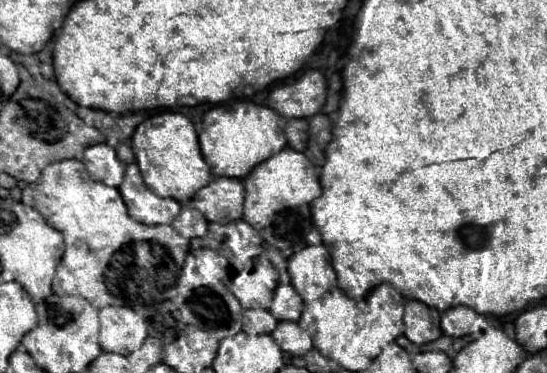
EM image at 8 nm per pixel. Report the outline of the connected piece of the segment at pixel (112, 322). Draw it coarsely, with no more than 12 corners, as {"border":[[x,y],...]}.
{"border":[[99,311],[99,347],[127,357],[147,337],[139,311]]}

